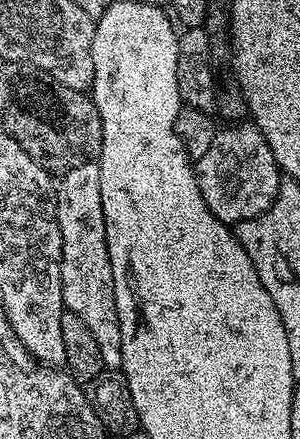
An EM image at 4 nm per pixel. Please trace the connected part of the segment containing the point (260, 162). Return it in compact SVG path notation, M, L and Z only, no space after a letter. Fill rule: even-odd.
M241 120L218 129L211 148L196 159L197 187L211 212L221 222L236 224L267 212L275 204L283 181L281 165L275 160L263 132L252 121Z

